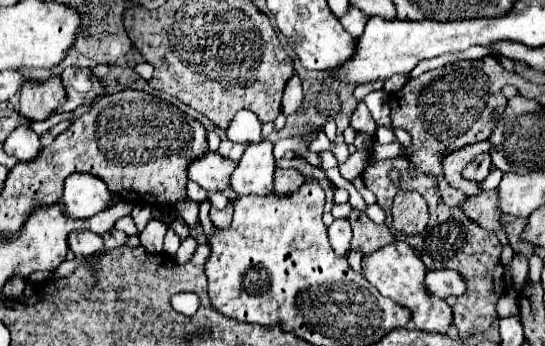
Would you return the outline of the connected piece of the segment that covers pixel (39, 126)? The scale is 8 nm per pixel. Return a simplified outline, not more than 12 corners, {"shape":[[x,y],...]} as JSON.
{"shape":[[69,112],[56,114],[46,121],[31,121],[30,128],[39,136],[61,121]]}

